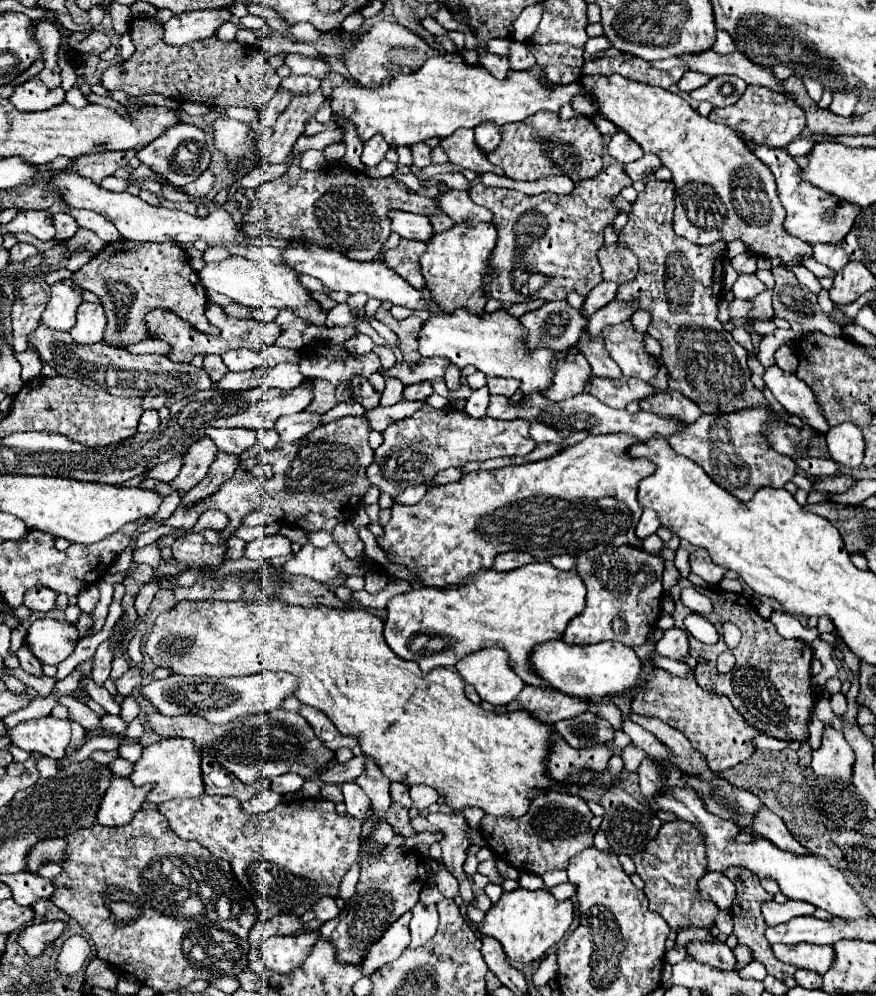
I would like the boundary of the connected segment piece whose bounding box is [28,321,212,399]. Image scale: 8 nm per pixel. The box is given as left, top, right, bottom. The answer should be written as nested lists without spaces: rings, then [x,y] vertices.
[[[42,321],[38,323],[38,329],[28,335],[28,343],[34,349],[38,349],[44,363],[52,365],[58,371],[58,375],[78,379],[80,383],[92,389],[104,389],[106,393],[112,393],[116,397],[166,395],[166,397],[182,399],[196,391],[212,387],[212,381],[204,369],[196,369],[192,365],[182,365],[182,363],[172,363],[168,361],[166,355],[132,355],[124,349],[118,349],[106,343],[80,345],[72,341],[70,333],[54,331],[42,325]]]

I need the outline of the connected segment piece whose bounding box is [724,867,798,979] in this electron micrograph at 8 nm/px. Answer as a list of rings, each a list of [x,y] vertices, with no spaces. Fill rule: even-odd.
[[[732,867],[732,869],[728,869],[724,871],[724,874],[736,885],[736,899],[734,899],[734,905],[731,907],[732,919],[734,919],[734,935],[736,935],[736,939],[738,939],[738,943],[740,945],[746,945],[750,951],[752,951],[752,959],[754,961],[760,961],[764,967],[766,967],[766,971],[770,973],[770,975],[774,975],[776,979],[788,979],[788,977],[792,977],[794,973],[796,973],[796,965],[788,965],[788,963],[782,963],[782,961],[778,961],[776,957],[774,957],[774,953],[772,953],[772,947],[770,947],[770,943],[766,941],[766,937],[764,937],[764,931],[766,931],[766,921],[764,921],[764,917],[762,917],[762,911],[760,911],[760,905],[764,903],[764,901],[772,901],[774,899],[774,895],[770,895],[770,893],[766,893],[764,891],[764,887],[760,885],[760,879],[758,877],[754,877],[751,875],[747,869],[739,869],[736,867]],[[736,877],[742,878],[742,883],[738,883],[736,881]]]

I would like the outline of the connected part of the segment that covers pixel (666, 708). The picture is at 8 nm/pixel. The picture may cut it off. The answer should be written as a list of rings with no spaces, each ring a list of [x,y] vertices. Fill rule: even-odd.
[[[652,669],[648,679],[632,693],[632,711],[658,717],[660,721],[684,733],[692,747],[706,757],[708,767],[716,775],[736,767],[756,751],[752,739],[758,735],[758,729],[750,729],[750,725],[746,725],[744,717],[730,705],[728,697],[704,691],[696,683],[694,675],[676,677],[664,669]],[[672,681],[676,683],[672,685]]]

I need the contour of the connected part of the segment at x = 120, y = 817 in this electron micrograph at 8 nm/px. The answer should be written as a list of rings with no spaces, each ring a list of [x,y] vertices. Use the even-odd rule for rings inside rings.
[[[112,777],[110,787],[106,789],[106,793],[102,795],[102,801],[98,805],[96,821],[100,825],[108,825],[108,827],[126,825],[134,817],[134,813],[142,807],[150,789],[152,789],[152,785],[134,787],[128,779]]]

